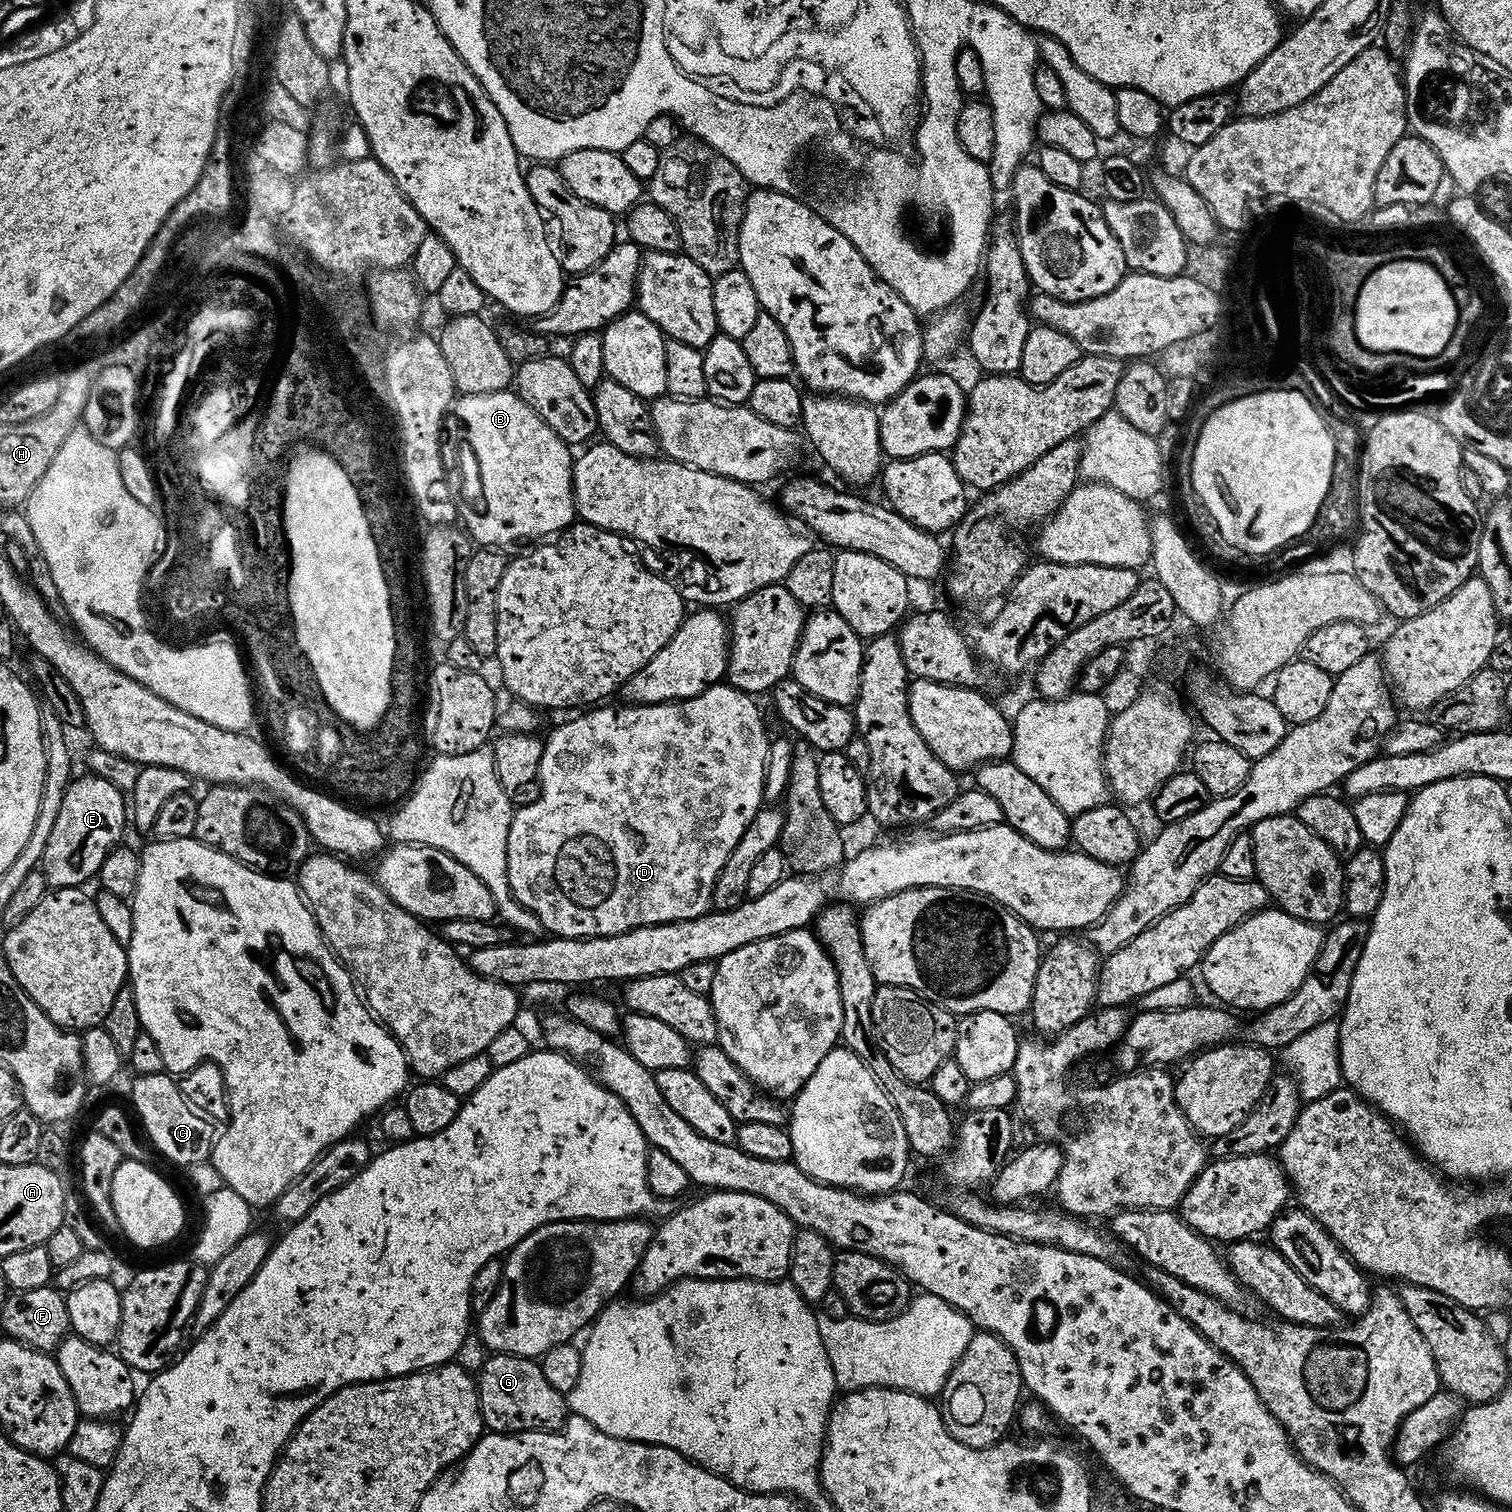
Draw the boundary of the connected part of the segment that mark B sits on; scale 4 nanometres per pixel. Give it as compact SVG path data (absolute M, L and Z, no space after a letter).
M515 391L457 395L448 407L446 432L456 443L464 496L480 500L480 512L473 514L470 527L477 545L508 550L511 544L535 536L552 538L573 527L578 516L572 487L574 456Z

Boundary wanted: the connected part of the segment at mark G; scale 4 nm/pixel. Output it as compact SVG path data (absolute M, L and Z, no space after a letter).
M492 1354L487 1357L484 1369L478 1372L478 1391L480 1394L480 1411L484 1414L485 1425L496 1434L515 1434L518 1432L535 1432L547 1429L557 1420L563 1421L569 1415L570 1404L565 1396L558 1394L550 1382L546 1382L543 1367L536 1360L524 1360L520 1356L501 1356Z

